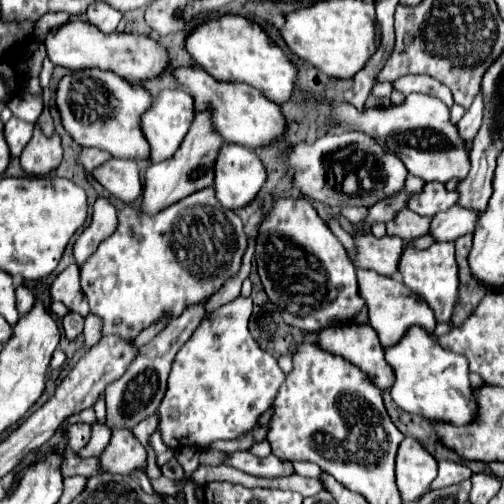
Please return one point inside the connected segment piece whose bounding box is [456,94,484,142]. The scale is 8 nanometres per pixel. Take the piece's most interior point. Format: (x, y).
(467, 127)

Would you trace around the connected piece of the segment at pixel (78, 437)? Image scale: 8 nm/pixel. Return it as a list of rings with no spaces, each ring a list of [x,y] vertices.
[[[78,422],[74,424],[68,432],[66,432],[66,438],[68,438],[68,446],[78,452],[80,448],[84,448],[84,444],[88,442],[90,438],[90,424],[84,424],[84,422]]]

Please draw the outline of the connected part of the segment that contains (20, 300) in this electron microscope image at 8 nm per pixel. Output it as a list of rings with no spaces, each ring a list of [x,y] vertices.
[[[18,286],[16,288],[16,310],[18,310],[18,314],[20,316],[28,314],[32,310],[32,306],[34,306],[32,292],[28,288],[24,288],[24,286]]]

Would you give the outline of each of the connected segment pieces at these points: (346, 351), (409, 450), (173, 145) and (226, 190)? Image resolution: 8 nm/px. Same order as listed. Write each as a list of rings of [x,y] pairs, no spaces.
[[[338,324],[338,326],[328,326],[322,332],[312,334],[312,342],[316,342],[322,350],[332,352],[336,356],[342,356],[350,364],[358,366],[374,386],[380,390],[388,390],[392,386],[392,368],[388,368],[384,360],[384,348],[378,342],[378,336],[370,324]]]
[[[404,438],[398,448],[398,488],[404,500],[418,500],[436,478],[436,460],[414,440]]]
[[[164,90],[164,92],[160,92],[154,98],[152,106],[140,118],[140,128],[142,128],[142,132],[144,132],[144,136],[150,144],[148,160],[154,164],[154,162],[172,158],[176,148],[180,146],[180,142],[188,134],[188,128],[190,128],[192,120],[194,120],[192,96],[188,96],[188,92],[184,92],[184,90]]]
[[[228,142],[220,146],[214,162],[214,188],[216,188],[216,198],[220,200],[220,204],[224,204],[224,208],[236,210],[246,206],[258,194],[264,180],[266,180],[266,170],[252,148]]]

